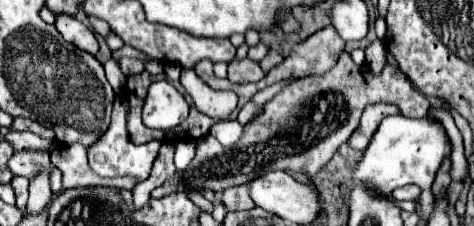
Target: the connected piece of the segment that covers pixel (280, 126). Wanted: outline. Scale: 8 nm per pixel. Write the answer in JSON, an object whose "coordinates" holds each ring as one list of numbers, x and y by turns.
{"coordinates":[[343,52,339,62,327,74,295,80,283,88,255,118,245,124,243,136,235,146,223,150,223,146,211,134,201,138,195,158,185,170,181,170,183,186,199,194,217,194,231,186,247,184,273,170,315,176,331,160,337,148,351,138,359,126,365,106,377,102,395,104,401,108,403,116,409,118,425,118,429,110,429,100,411,88,411,82,401,70,385,66,383,72,375,76,367,70,367,66,357,66,351,56]]}

